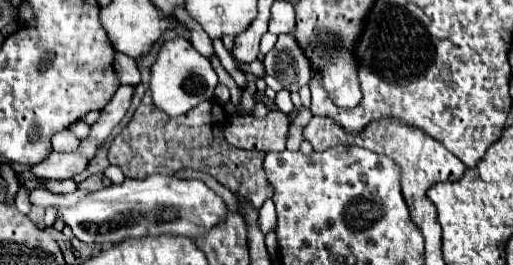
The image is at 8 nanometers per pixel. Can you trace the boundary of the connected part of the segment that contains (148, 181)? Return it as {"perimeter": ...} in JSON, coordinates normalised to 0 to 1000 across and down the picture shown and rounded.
{"perimeter":[[[298,653],[283,675],[244,675],[236,698],[173,728],[142,781],[107,781],[107,796],[111,826],[138,857],[154,909],[216,932],[236,909],[287,887],[380,894],[404,879],[439,819],[442,774],[396,683]]]}

